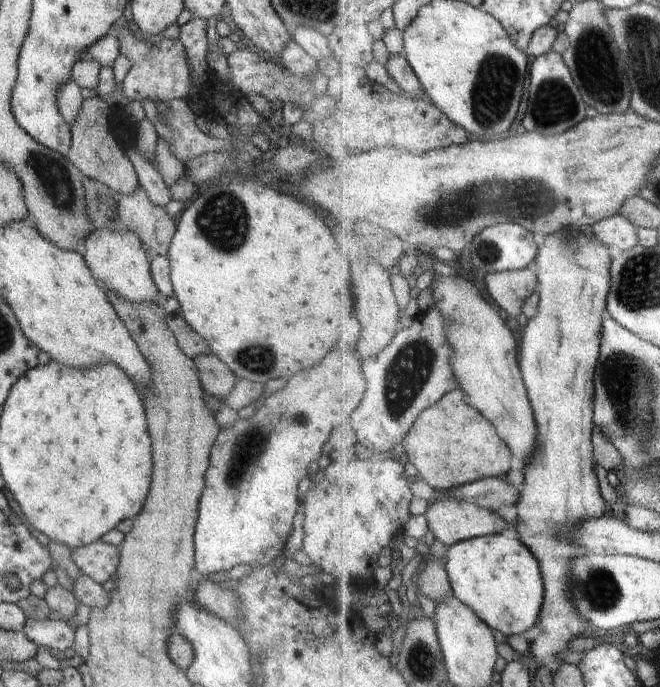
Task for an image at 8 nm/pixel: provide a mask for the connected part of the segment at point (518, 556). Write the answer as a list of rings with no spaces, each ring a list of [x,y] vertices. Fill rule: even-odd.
[[[505,532],[463,541],[450,548],[446,558],[454,594],[461,602],[470,606],[490,627],[510,636],[522,635],[539,626],[547,600],[547,588],[542,574],[543,564],[540,564],[538,556],[520,536]]]

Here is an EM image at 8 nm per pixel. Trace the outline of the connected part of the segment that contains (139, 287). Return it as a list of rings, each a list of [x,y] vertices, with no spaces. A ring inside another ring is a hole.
[[[94,230],[81,245],[82,258],[103,288],[130,303],[162,305],[161,293],[151,278],[151,262],[136,234],[127,231]]]

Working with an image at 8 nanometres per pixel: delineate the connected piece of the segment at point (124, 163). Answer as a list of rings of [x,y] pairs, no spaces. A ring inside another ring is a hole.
[[[100,97],[86,98],[76,121],[70,127],[71,146],[67,158],[86,178],[97,181],[111,193],[131,196],[139,187],[136,172],[112,134],[112,112]]]

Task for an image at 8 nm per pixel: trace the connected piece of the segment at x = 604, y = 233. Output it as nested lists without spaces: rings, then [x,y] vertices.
[[[622,214],[600,222],[595,226],[595,233],[608,247],[619,246],[623,251],[640,245],[639,228]]]

